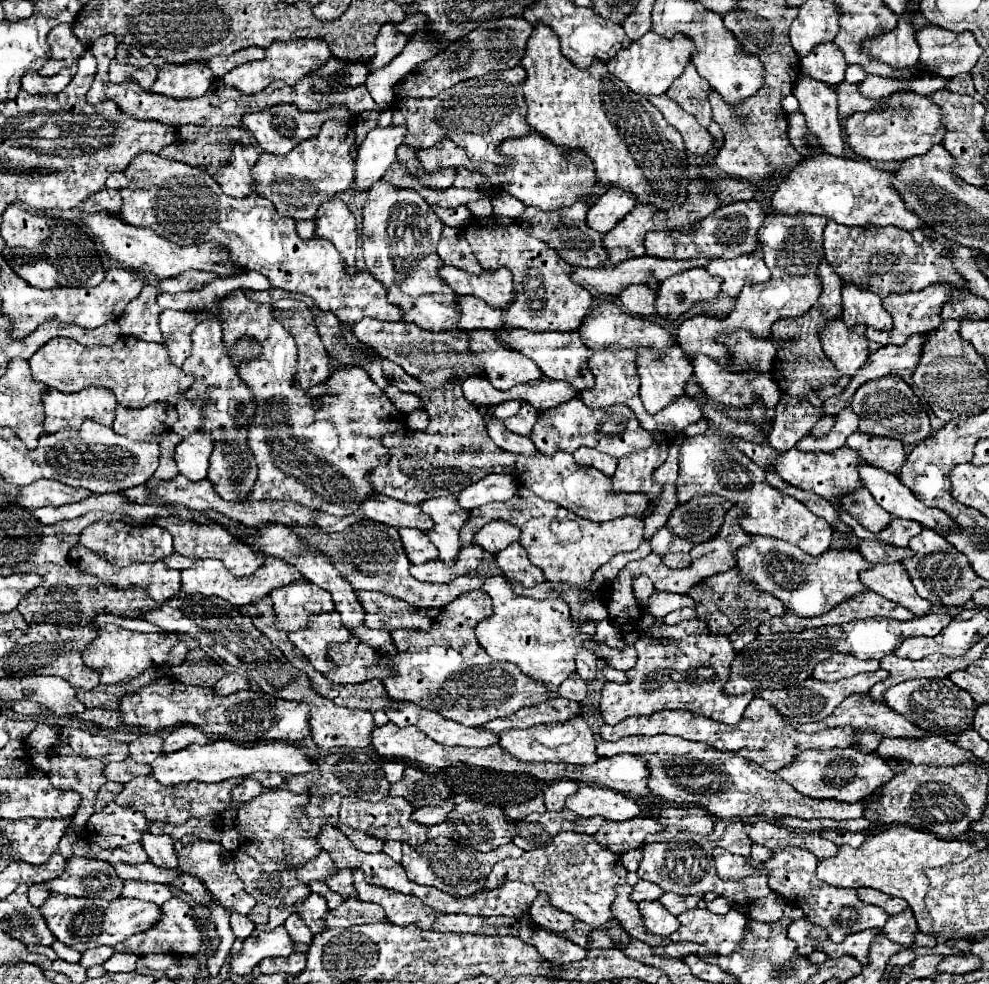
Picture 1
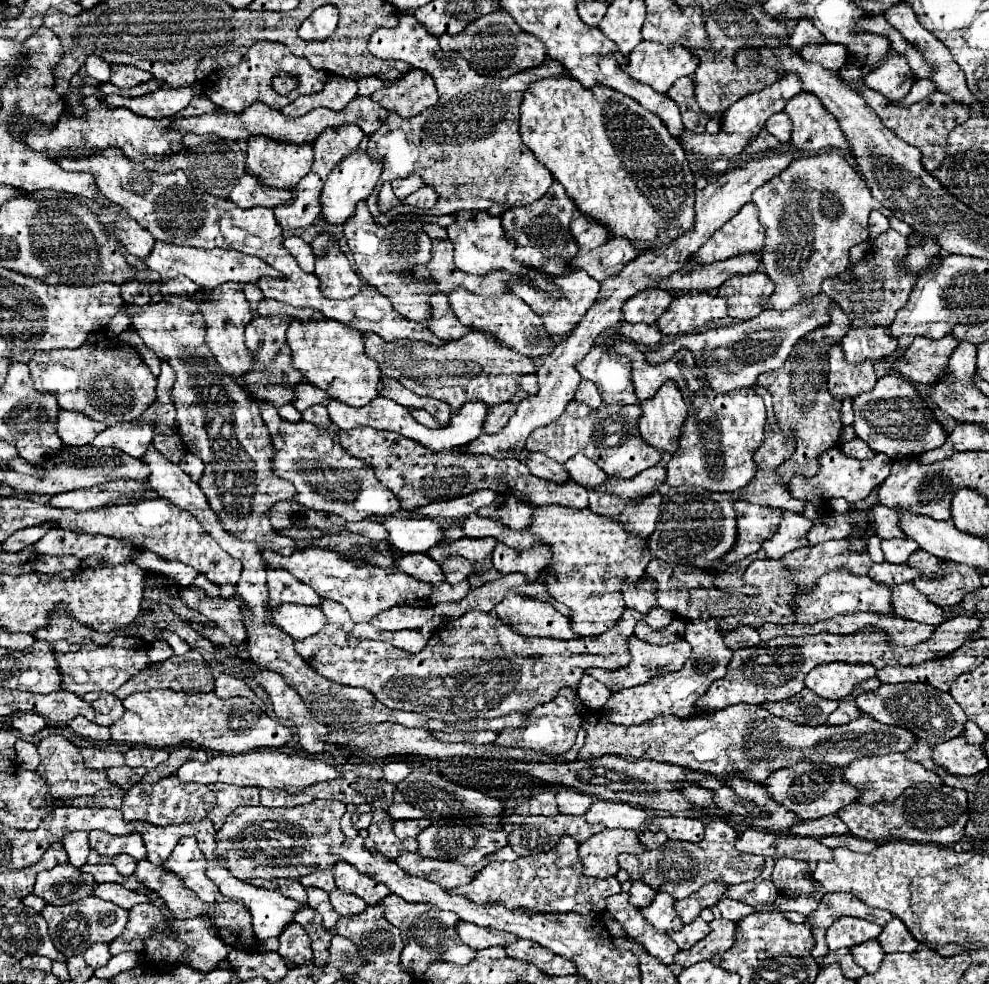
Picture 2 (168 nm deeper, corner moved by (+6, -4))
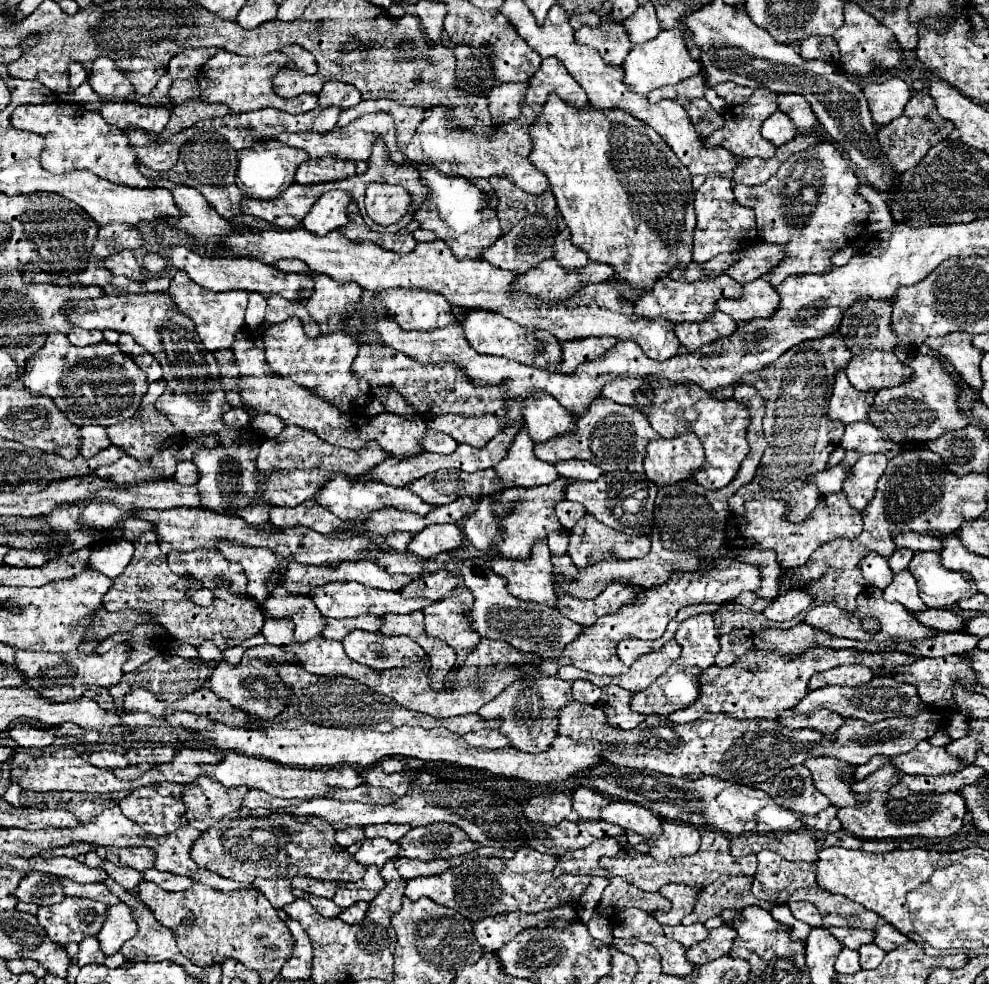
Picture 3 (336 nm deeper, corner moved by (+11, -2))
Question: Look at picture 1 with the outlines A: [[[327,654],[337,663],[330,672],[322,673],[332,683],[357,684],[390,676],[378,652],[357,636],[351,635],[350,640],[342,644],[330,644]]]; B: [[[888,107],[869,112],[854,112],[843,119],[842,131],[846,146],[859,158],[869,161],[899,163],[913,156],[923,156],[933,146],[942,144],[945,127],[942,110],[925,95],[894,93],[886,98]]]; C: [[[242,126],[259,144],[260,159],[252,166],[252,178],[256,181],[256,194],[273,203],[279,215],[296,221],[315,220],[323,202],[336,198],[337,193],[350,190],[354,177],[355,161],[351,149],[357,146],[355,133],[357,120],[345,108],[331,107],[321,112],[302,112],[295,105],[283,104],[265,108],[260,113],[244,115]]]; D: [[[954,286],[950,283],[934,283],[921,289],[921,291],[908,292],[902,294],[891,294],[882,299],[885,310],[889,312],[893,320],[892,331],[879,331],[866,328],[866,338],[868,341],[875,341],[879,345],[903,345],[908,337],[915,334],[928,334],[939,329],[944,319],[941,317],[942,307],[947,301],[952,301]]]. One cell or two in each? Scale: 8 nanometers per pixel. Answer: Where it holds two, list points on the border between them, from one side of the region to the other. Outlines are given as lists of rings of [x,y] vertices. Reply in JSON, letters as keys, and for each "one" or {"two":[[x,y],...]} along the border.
{"A":"one","B":"one","C":{"two":[[352,115],[328,119],[316,136],[299,142],[285,154],[260,151]]},"D":"one"}

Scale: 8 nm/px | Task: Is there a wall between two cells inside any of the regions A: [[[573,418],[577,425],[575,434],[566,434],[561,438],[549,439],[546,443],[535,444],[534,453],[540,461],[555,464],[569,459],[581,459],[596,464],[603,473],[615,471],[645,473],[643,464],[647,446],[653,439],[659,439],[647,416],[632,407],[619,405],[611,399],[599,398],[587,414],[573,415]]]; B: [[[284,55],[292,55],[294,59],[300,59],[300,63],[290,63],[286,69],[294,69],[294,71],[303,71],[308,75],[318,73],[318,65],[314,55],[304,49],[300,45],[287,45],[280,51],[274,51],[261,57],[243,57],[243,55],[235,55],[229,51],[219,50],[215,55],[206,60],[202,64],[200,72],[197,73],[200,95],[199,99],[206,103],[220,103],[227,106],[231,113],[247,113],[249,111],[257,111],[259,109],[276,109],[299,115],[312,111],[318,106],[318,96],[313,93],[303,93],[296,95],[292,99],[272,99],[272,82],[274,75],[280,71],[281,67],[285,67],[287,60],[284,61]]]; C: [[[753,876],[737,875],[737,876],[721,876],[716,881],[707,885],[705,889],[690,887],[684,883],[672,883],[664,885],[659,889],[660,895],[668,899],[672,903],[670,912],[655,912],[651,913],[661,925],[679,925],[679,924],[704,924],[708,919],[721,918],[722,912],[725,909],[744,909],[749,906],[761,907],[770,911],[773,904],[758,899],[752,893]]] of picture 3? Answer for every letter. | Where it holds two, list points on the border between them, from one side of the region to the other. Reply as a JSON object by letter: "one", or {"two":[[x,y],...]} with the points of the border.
{"A":"one","B":"one","C":{"two":[[701,890],[698,893],[698,898],[692,910],[681,920],[681,923]]}}

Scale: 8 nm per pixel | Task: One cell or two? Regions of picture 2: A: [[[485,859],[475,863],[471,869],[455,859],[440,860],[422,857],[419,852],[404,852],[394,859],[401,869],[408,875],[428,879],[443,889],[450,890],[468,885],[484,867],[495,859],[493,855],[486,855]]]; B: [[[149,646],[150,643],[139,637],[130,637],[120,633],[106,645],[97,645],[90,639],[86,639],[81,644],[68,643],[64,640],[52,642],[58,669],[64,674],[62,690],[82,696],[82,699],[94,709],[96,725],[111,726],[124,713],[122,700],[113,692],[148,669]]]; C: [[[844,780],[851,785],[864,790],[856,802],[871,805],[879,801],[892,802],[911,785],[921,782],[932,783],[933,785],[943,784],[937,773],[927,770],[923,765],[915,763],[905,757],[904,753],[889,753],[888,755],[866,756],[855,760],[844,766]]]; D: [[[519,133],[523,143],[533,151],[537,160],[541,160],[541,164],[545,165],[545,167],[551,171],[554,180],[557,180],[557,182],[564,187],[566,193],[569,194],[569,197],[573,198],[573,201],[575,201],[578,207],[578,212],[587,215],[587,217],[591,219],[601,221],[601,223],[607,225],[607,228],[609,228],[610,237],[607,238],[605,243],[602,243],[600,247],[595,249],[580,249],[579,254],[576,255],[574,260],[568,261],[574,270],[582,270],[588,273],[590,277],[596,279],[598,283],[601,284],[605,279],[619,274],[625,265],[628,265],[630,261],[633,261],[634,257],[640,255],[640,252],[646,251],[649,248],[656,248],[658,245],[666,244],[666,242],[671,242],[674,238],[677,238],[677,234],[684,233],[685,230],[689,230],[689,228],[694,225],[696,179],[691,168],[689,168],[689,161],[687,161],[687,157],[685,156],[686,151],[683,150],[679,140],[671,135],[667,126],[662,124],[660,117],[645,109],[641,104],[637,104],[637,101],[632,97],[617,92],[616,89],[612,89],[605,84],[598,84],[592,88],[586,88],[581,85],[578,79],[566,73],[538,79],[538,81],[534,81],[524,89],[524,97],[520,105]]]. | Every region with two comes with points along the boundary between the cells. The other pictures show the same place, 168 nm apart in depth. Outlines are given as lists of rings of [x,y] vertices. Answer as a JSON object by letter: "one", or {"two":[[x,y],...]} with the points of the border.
{"A":"one","B":{"two":[[112,693],[90,691],[82,696]]},"C":"one","D":{"two":[[610,236],[617,235],[628,238],[639,252]]}}

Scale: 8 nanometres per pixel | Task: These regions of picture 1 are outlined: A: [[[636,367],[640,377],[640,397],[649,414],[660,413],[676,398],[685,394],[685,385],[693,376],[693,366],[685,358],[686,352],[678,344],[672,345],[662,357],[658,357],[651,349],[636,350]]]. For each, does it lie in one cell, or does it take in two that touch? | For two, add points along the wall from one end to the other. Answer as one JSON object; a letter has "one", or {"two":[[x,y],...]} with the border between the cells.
{"A":"one"}

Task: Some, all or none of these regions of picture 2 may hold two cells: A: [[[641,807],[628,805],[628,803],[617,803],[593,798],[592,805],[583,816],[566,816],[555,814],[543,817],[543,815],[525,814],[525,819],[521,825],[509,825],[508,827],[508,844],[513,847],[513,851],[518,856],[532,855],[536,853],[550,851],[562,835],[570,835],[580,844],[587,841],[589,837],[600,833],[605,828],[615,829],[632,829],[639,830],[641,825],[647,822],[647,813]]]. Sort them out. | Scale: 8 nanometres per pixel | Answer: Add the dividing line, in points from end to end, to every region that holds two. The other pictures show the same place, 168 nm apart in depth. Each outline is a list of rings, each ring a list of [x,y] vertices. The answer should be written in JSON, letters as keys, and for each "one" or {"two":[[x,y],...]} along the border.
{"A":{"two":[[583,816],[588,822],[600,822],[605,827]]}}

